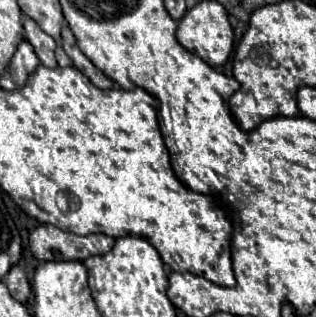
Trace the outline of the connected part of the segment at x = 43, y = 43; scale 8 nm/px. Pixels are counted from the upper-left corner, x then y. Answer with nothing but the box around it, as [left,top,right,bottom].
[24,17,58,69]

